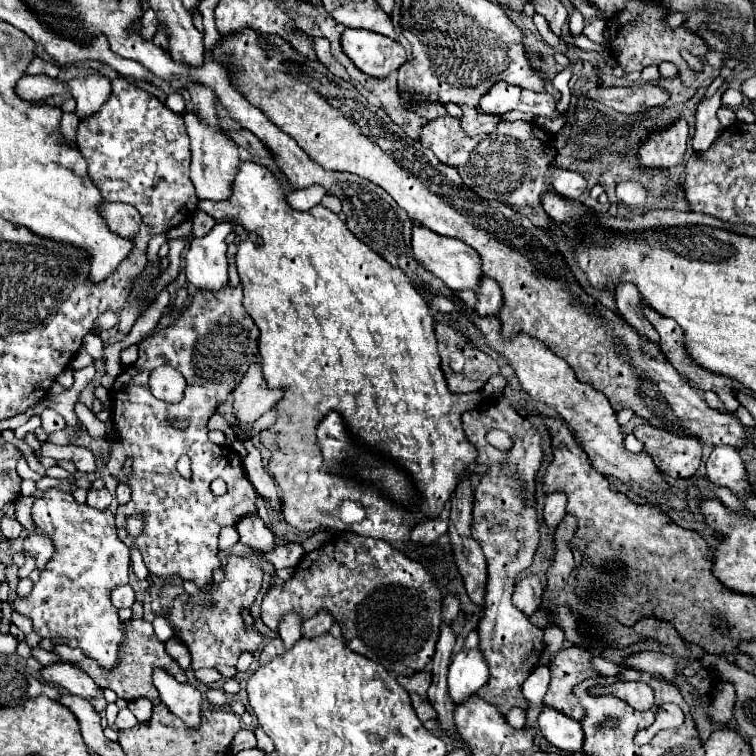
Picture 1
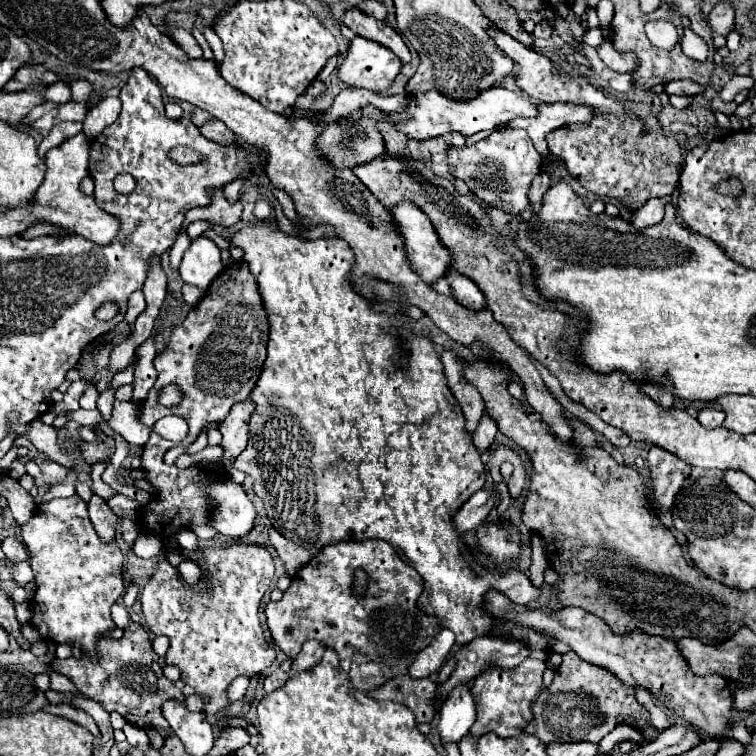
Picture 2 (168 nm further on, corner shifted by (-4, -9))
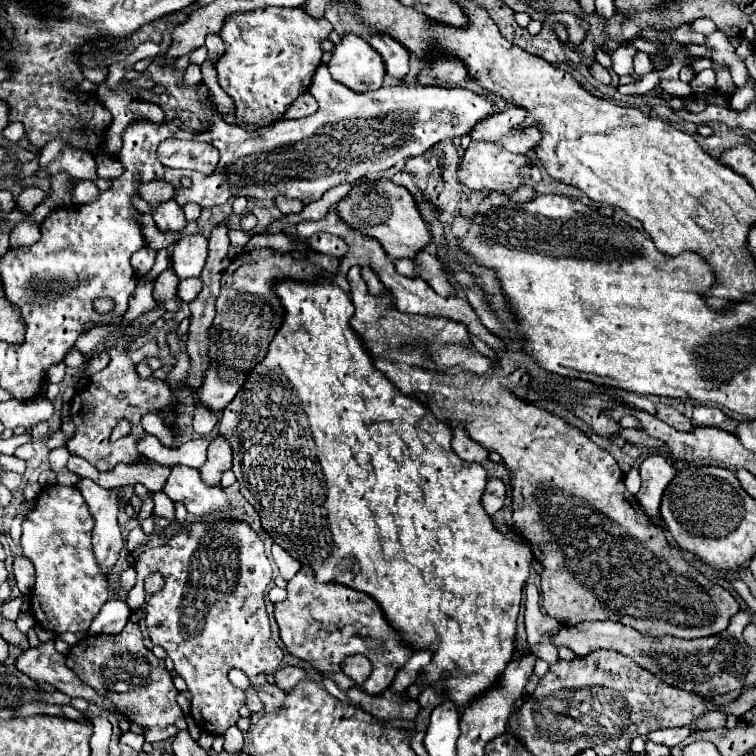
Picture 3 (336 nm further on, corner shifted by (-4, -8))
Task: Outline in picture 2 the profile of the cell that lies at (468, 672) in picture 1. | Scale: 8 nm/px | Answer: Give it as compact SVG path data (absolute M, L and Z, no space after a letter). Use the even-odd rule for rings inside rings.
M457 686L457 690L453 690L447 700L441 704L439 710L439 738L441 742L449 744L459 744L463 736L469 734L469 728L475 722L475 706L473 706L473 698L471 698L471 690L469 686Z

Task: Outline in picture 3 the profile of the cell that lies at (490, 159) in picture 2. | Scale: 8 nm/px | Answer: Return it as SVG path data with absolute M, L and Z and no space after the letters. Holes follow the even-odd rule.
M471 141L465 149L465 155L461 157L461 169L459 177L461 183L467 185L473 191L497 191L497 193L513 193L521 185L525 185L523 171L529 167L529 155L515 155L507 149L503 149L501 143L491 141Z

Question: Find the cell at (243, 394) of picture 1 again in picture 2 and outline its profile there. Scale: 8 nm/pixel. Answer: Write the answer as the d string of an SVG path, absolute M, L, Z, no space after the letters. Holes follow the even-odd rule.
M245 400L233 406L229 416L219 424L221 432L221 448L223 448L223 462L221 472L229 472L233 460L245 450L249 440L249 414L253 414L253 402Z

